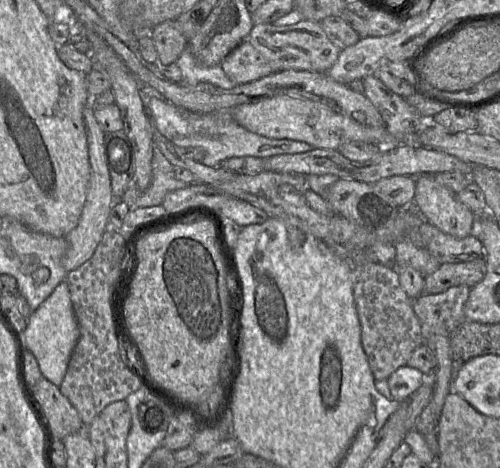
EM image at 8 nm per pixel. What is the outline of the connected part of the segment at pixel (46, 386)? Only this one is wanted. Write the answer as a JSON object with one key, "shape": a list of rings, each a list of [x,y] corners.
{"shape":[[[42,376],[32,386],[32,391],[49,422],[54,439],[62,440],[81,430],[83,422],[78,411],[58,386]]]}

